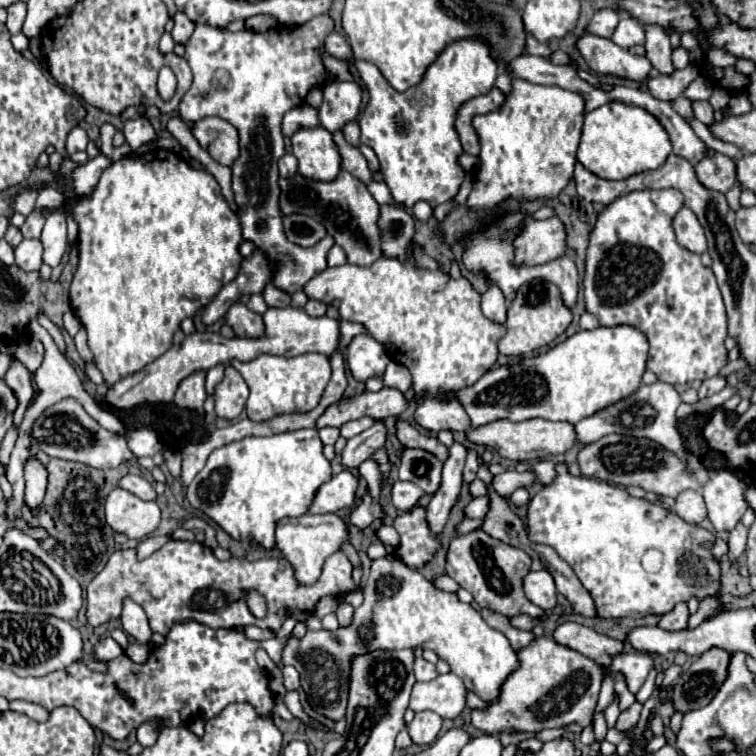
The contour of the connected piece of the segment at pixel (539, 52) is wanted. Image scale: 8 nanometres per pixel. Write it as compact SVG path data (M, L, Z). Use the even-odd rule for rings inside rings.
M530 34L526 36L526 46L524 46L524 48L526 48L528 54L536 54L536 56L544 56L544 58L552 52L546 42L538 42L538 40L536 40L534 36L530 36Z

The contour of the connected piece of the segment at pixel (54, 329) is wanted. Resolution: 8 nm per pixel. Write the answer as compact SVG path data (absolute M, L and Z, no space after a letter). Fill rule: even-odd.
M38 312L38 322L40 322L48 332L50 332L50 336L52 336L52 338L54 338L54 342L58 344L58 348L64 352L64 348L66 348L66 346L64 346L64 338L62 338L60 328L58 328L58 326L56 326L56 324L54 324L54 322L44 314L44 312Z

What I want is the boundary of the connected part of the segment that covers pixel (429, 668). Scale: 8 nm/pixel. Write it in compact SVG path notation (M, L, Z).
M416 658L414 660L414 674L416 674L416 680L432 680L432 678L438 676L434 664L430 664L424 658Z

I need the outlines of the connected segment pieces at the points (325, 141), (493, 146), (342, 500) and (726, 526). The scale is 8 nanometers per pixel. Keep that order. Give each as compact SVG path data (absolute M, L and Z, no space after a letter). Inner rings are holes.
M316 126L312 130L300 128L298 132L292 134L290 140L292 140L294 156L298 158L298 172L302 176L308 176L312 180L334 180L338 176L340 166L342 166L342 156L340 156L340 150L338 150L332 134L324 126Z
M514 78L512 90L506 94L502 106L472 120L480 138L480 162L472 172L474 186L466 208L472 212L490 212L508 198L518 202L556 198L572 180L584 108L586 100L578 92Z
M342 470L340 474L332 476L318 488L308 512L328 514L328 512L338 512L342 508L350 508L356 498L356 488L358 488L358 478L350 470Z
M728 470L714 474L708 484L702 486L702 498L706 502L708 518L716 532L732 530L744 516L748 508L744 500L744 488L746 484Z

